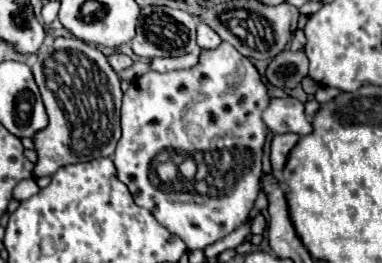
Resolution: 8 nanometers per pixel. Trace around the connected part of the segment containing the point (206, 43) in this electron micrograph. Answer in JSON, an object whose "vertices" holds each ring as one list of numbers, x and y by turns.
{"vertices":[[198,24,198,46,204,50,212,50,218,48,222,44,220,36,216,32,212,32,212,28,208,28,206,24]]}

